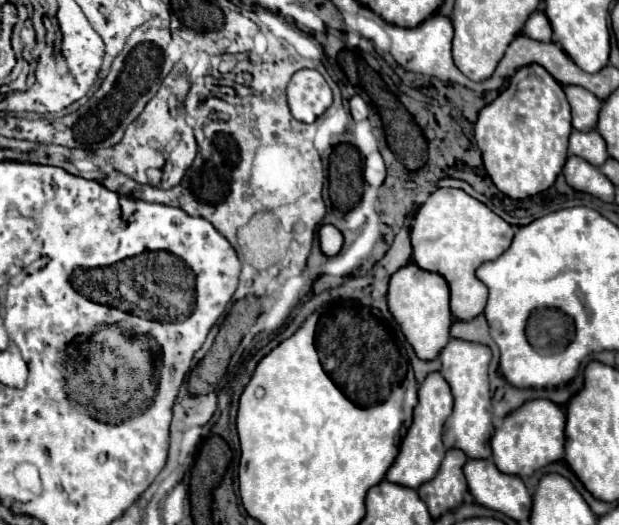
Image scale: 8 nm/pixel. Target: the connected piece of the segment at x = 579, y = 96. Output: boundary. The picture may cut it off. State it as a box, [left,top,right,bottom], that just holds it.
[565,86,601,130]

